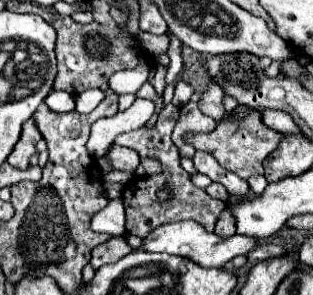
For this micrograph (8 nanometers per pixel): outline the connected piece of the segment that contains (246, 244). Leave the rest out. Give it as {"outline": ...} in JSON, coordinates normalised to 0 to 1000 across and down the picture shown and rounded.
{"outline":[[[572,749],[572,756],[534,756],[502,769],[470,810],[457,810],[457,844],[463,851],[495,851],[495,858],[546,858],[546,864],[578,864],[610,885],[623,885],[642,905],[712,905],[725,898],[751,864],[789,864],[815,831],[815,803],[789,797],[744,797],[738,810],[712,810],[687,790],[661,790],[636,756],[623,749]]]}

